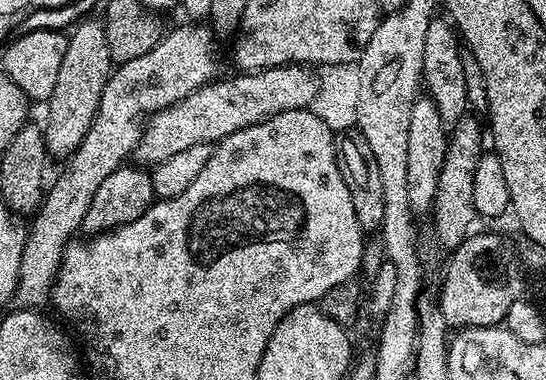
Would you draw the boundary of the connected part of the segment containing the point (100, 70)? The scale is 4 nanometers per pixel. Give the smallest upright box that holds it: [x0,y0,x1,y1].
[44,20,113,159]

